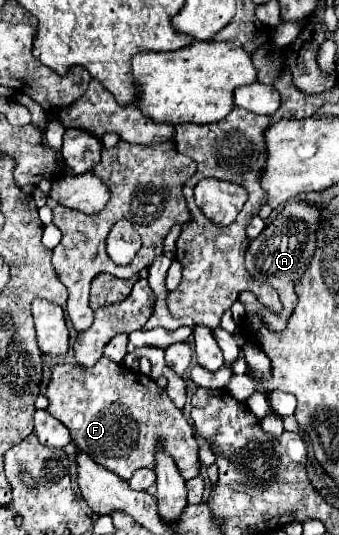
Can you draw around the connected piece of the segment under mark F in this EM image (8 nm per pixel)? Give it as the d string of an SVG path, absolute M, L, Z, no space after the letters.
M106 356L92 368L56 364L46 396L50 400L48 412L70 430L76 448L122 480L130 480L136 468L154 468L158 438L162 438L166 452L174 456L184 480L198 476L198 442L192 428L182 410L172 404L166 390L156 386L150 376L106 360Z

